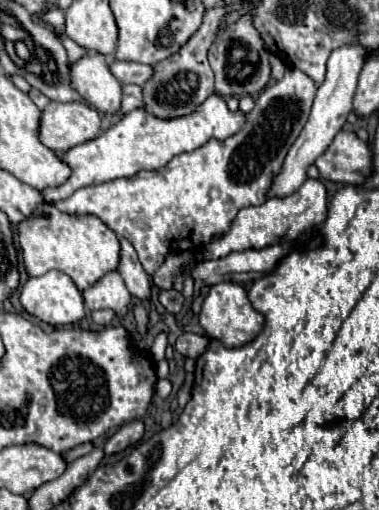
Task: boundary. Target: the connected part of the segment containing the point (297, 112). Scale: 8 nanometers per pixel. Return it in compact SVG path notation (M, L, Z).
M287 68L285 76L279 82L259 94L259 98L255 100L255 108L245 118L245 126L231 138L211 138L211 142L205 142L201 148L175 156L167 166L159 170L143 170L131 178L119 178L115 182L79 188L71 198L55 202L55 206L69 214L93 214L101 218L117 236L125 236L135 246L139 262L143 264L145 272L153 276L153 272L165 262L165 256L177 242L179 248L201 246L203 242L207 242L207 238L227 232L227 226L231 226L235 214L241 208L263 204L267 200L267 192L271 190L291 144L297 140L309 118L315 92L317 86L305 72L301 72L299 68Z

